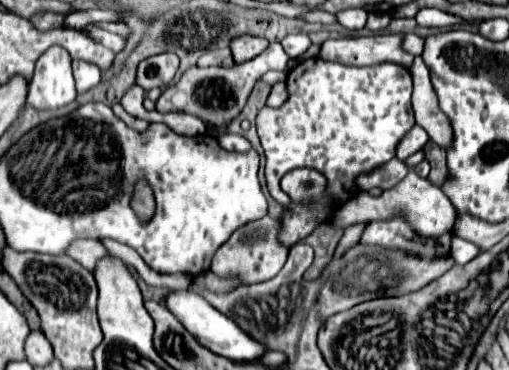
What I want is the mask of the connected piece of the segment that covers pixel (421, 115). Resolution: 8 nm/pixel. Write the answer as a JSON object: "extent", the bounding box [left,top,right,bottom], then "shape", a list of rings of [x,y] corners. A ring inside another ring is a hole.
{"extent":[410,58,450,148],"shape":[[[414,58],[414,64],[410,66],[410,74],[414,80],[414,92],[412,92],[412,110],[414,112],[415,124],[422,126],[430,140],[438,144],[440,148],[450,148],[450,120],[446,120],[446,114],[442,114],[438,106],[438,96],[434,94],[430,72],[422,58]]]}

